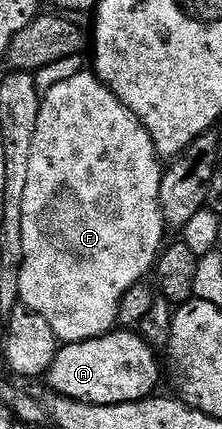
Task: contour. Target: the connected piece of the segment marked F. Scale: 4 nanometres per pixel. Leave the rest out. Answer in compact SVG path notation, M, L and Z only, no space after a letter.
M82 70L67 82L59 82L59 86L44 89L39 110L39 122L35 122L35 139L31 142L31 158L27 165L27 187L23 190L23 206L21 207L21 230L23 234L23 250L21 273L19 274L20 303L35 314L47 318L47 326L57 335L58 341L74 344L91 338L106 336L118 327L117 311L119 302L131 286L142 283L145 275L154 271L157 257L163 251L161 239L167 235L165 219L159 206L159 186L163 171L155 146L151 142L151 134L123 106L123 102L106 84L97 79L92 71Z

